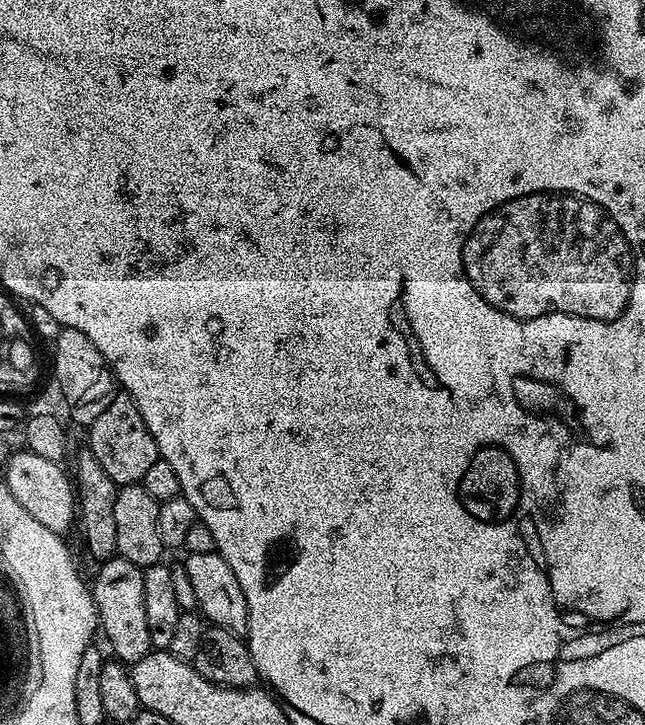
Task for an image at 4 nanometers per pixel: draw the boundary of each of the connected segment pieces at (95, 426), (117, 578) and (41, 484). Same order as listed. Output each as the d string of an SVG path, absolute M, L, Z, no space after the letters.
M127 394L116 395L110 406L106 406L106 410L102 410L98 418L94 418L87 432L87 451L92 452L94 458L98 458L102 470L106 470L106 474L110 474L110 478L118 486L141 483L146 470L150 470L150 466L154 466L158 459L156 443L150 430L146 430L146 422L142 422L140 407Z
M120 555L105 560L99 565L96 581L91 581L90 591L96 604L96 615L102 636L108 639L112 647L111 655L125 666L137 664L153 651L150 642L150 626L146 626L146 589L143 588L144 569L139 568Z
M27 450L13 451L9 455L8 463L3 465L2 478L14 494L15 500L24 507L46 530L54 530L61 534L68 534L78 520L78 497L74 487L74 480L60 469L61 465L50 458L42 458L39 454Z

